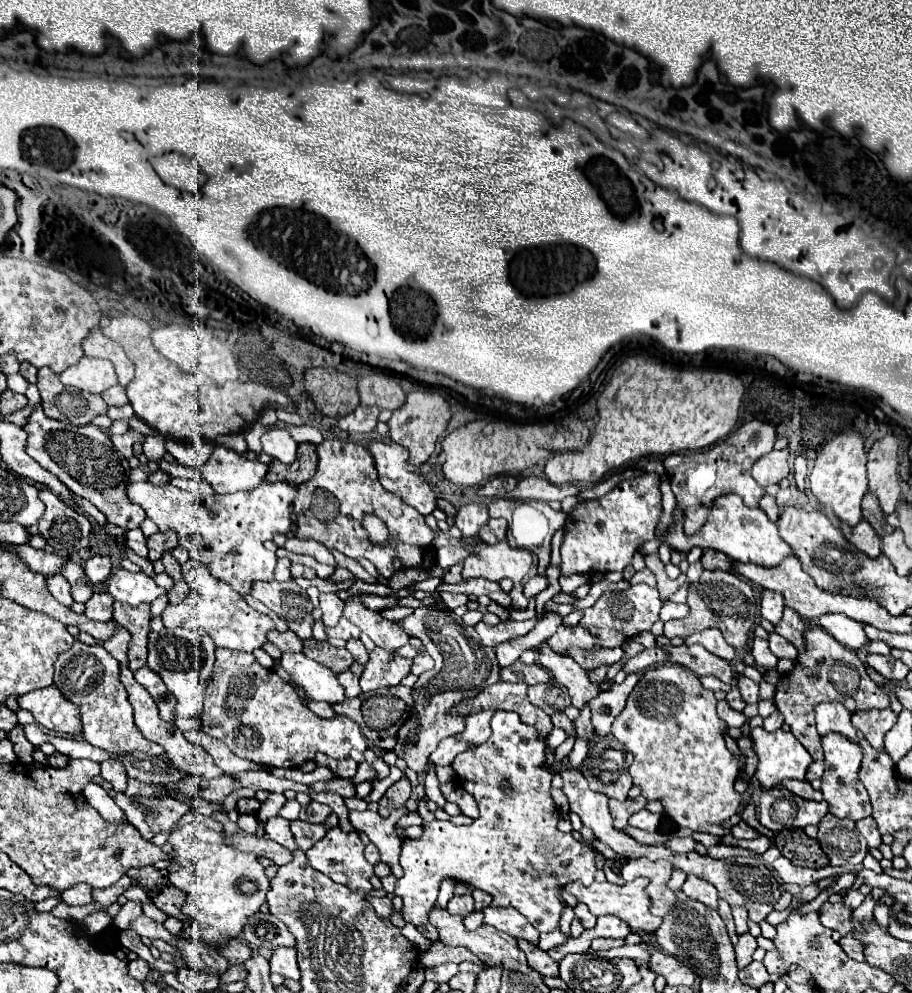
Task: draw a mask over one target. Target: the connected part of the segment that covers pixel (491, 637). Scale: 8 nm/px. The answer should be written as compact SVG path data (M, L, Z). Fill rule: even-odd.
M536 617L528 619L528 621L508 621L508 623L498 623L498 625L488 625L488 623L480 621L476 625L476 631L478 631L484 645L496 647L496 645L500 645L500 643L504 643L508 639L526 635L536 625L536 621L538 621Z

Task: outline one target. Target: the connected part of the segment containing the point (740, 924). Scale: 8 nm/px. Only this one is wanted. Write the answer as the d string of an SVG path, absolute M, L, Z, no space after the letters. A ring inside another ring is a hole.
M732 907L732 915L734 915L734 923L736 923L736 933L742 935L748 931L748 913L742 907Z

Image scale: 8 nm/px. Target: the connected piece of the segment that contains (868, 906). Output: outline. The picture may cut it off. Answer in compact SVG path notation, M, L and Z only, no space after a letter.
M868 895L866 899L864 899L864 903L858 907L858 909L854 909L854 915L852 915L852 919L854 919L854 925L856 927L860 927L862 923L862 919L872 919L872 911L874 911L874 905L878 903L878 899L874 899L872 895Z

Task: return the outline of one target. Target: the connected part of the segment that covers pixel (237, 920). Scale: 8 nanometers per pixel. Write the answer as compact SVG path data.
M203 816L203 821L184 824L182 829L170 833L168 841L172 843L174 857L180 863L180 869L170 873L170 883L186 893L182 913L192 919L192 924L184 923L181 937L220 947L238 937L248 923L248 917L260 911L262 903L266 903L270 883L256 855L240 853L224 845L224 830L211 829L205 824L207 817L211 816Z

